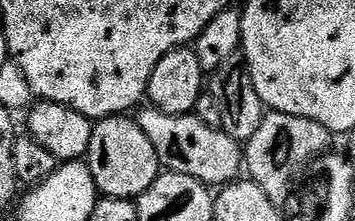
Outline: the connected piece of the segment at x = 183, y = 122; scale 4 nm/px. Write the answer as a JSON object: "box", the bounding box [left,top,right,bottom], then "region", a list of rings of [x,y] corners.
{"box":[135,106,243,186],"region":[[[145,106],[136,113],[135,119],[143,134],[151,138],[151,146],[155,146],[155,154],[159,154],[162,169],[187,174],[206,186],[231,184],[242,175],[243,148],[239,141],[220,128],[212,129],[205,125],[196,114],[172,116]]]}

